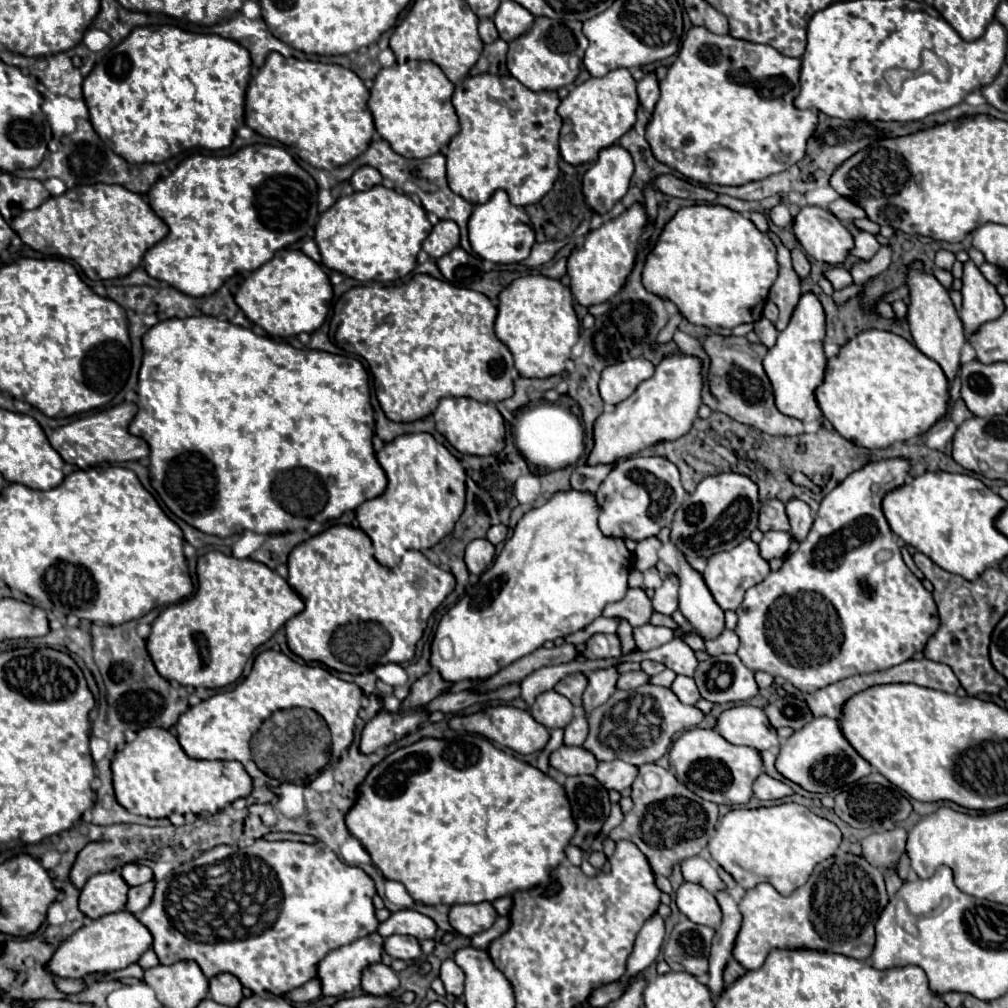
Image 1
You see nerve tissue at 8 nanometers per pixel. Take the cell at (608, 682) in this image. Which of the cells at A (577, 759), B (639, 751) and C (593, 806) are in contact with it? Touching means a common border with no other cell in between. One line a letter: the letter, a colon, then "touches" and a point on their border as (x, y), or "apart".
A: apart
B: touches (601, 704)
C: apart

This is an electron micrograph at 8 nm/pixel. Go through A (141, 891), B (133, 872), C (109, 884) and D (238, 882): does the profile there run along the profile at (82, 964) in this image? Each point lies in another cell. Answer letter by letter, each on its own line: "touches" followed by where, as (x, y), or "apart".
A: touches (130, 912)
B: apart
C: touches (109, 913)
D: touches (146, 929)

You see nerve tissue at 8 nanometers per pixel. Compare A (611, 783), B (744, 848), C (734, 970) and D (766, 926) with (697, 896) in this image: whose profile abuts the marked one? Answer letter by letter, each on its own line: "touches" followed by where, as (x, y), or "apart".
A: apart
B: apart
C: apart
D: apart

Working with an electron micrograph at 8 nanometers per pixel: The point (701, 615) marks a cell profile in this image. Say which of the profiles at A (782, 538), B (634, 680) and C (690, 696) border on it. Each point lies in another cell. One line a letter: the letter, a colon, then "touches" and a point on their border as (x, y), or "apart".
A: apart
B: apart
C: apart

